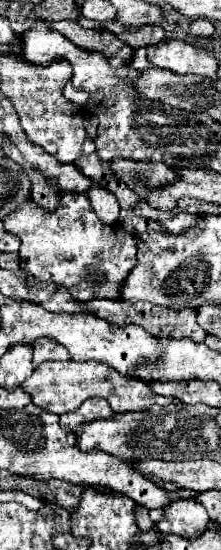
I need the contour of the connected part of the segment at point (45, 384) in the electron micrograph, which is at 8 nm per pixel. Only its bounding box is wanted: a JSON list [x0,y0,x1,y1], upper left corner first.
[23,362,175,414]

